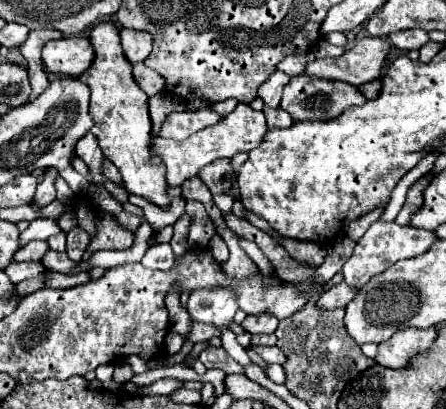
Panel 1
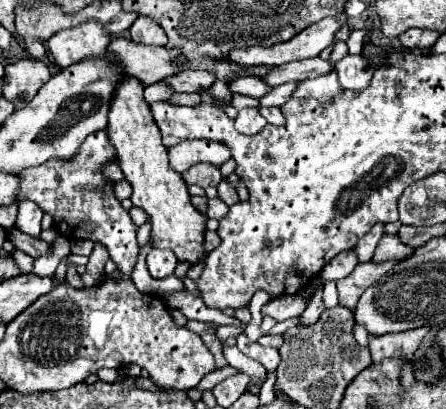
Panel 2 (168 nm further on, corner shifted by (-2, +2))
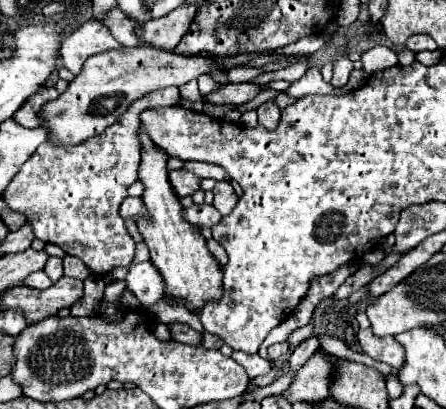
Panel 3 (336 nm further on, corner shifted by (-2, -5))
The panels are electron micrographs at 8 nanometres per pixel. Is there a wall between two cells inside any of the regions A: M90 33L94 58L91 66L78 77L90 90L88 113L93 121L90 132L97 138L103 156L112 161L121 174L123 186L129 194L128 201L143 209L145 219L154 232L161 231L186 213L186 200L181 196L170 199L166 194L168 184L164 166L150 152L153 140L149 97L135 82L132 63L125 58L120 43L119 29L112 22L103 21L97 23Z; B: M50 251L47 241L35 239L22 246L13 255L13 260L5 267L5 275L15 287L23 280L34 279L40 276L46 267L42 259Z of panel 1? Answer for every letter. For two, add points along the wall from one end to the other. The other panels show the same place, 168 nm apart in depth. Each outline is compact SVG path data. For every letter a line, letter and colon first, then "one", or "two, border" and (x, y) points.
A: two, border (128, 193), (143, 196), (160, 208), (166, 208), (172, 199)
B: two, border (14, 261), (28, 262), (41, 262)

